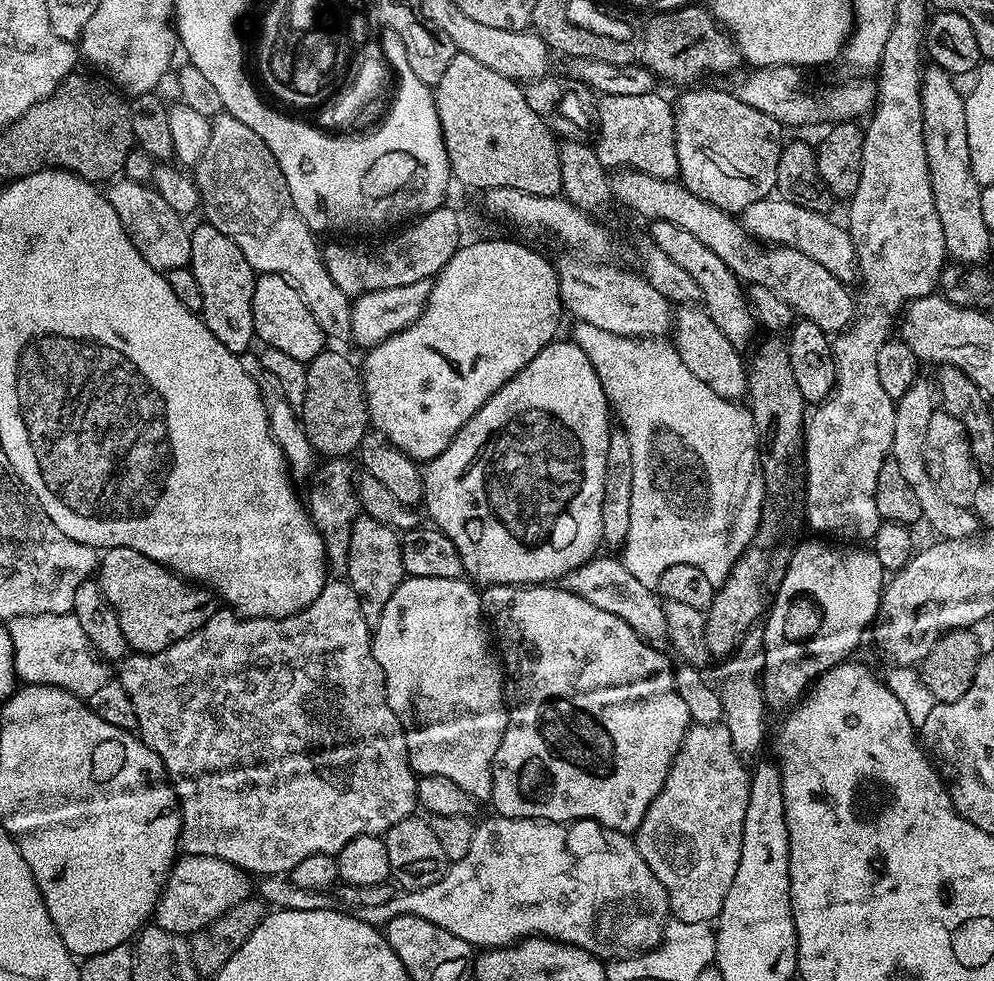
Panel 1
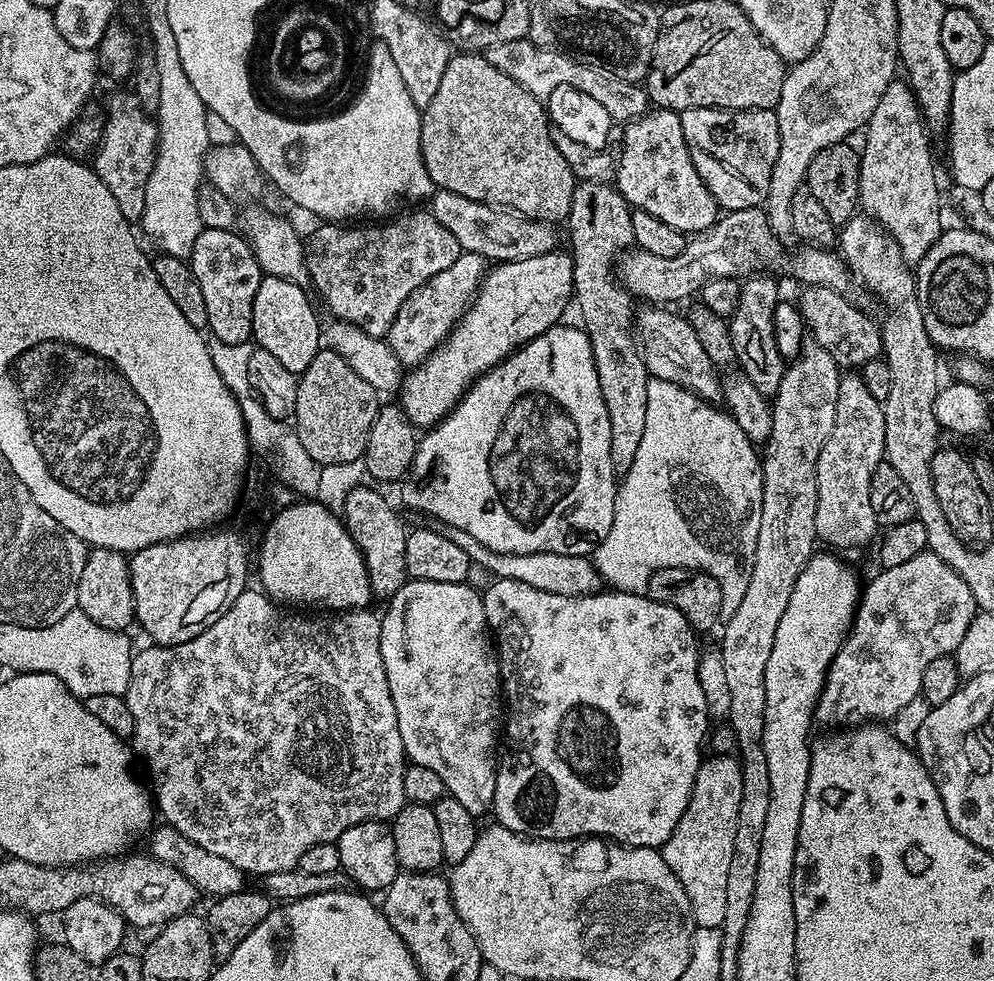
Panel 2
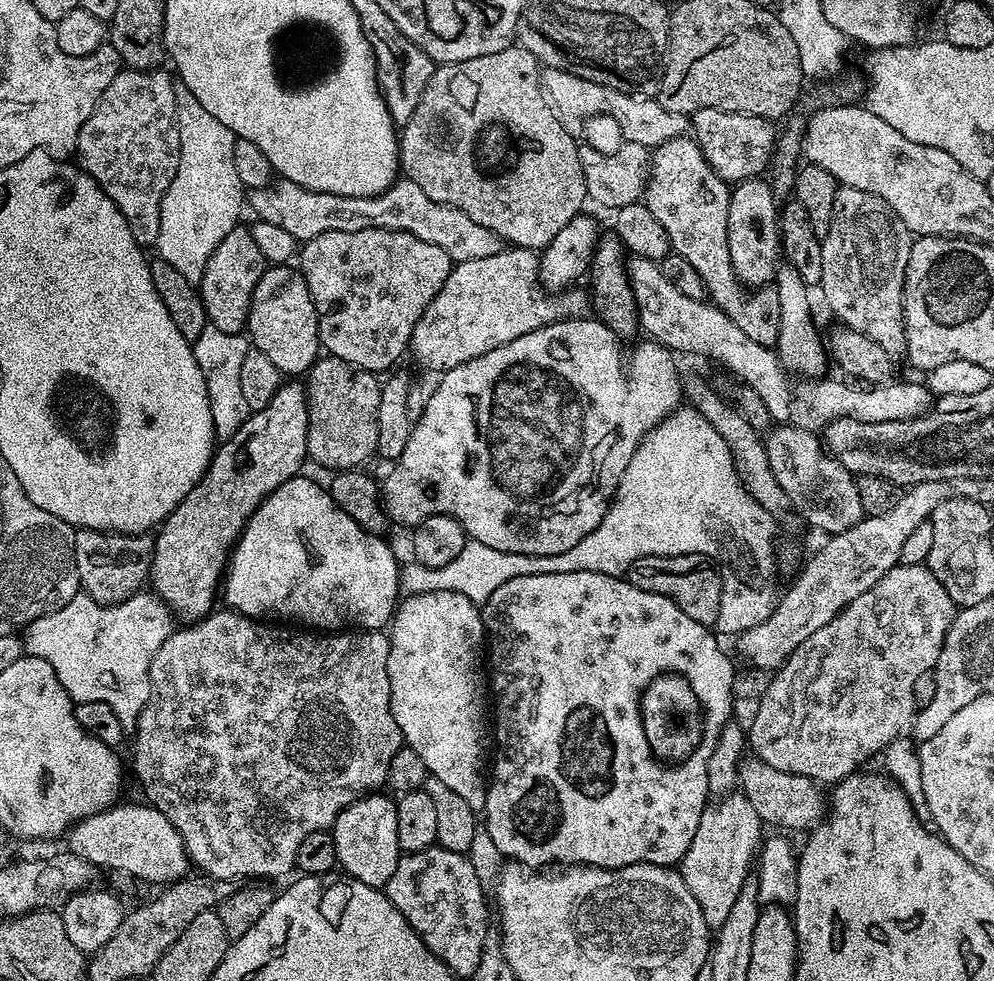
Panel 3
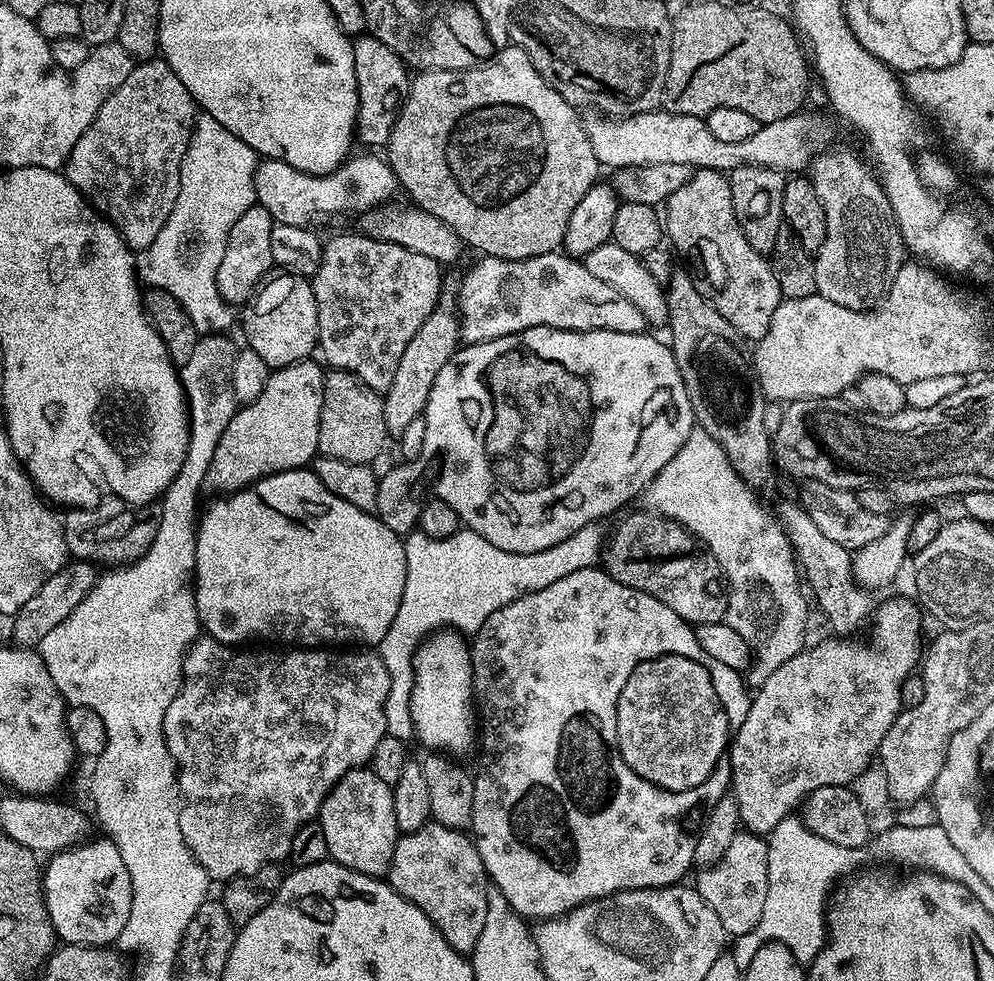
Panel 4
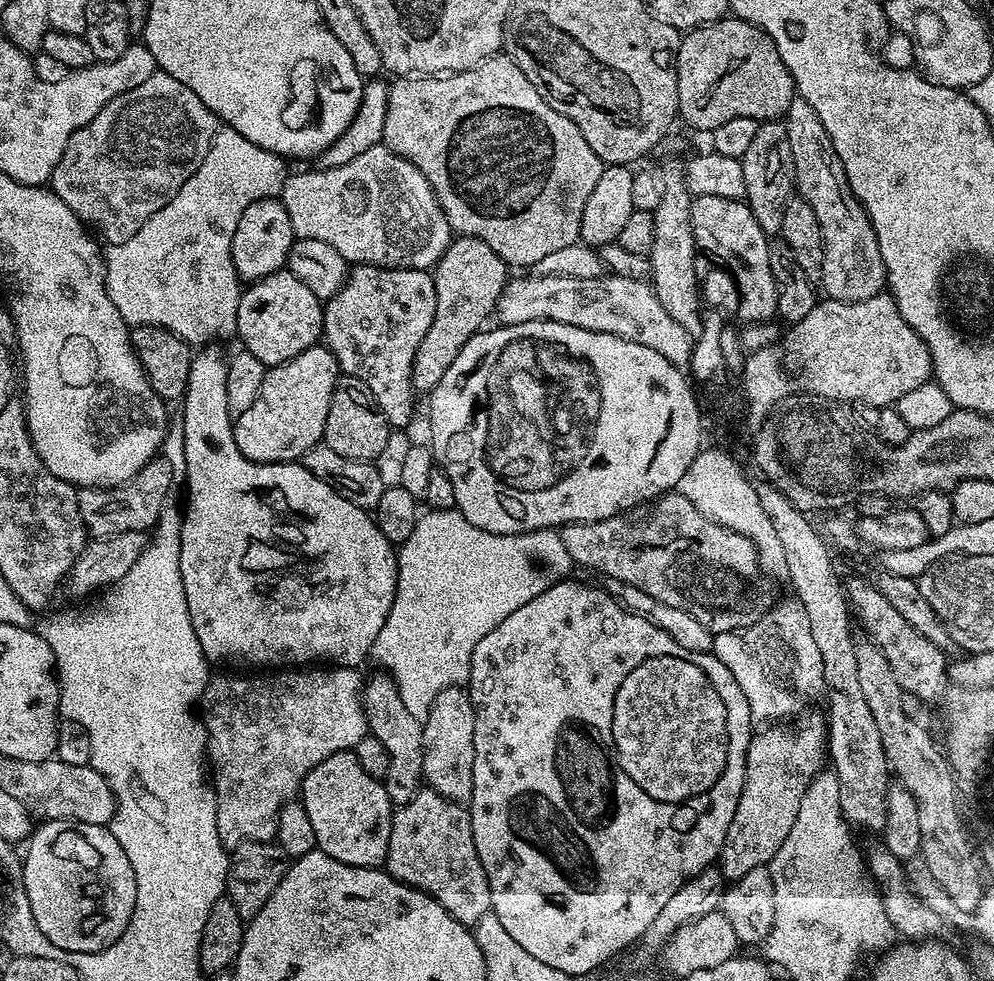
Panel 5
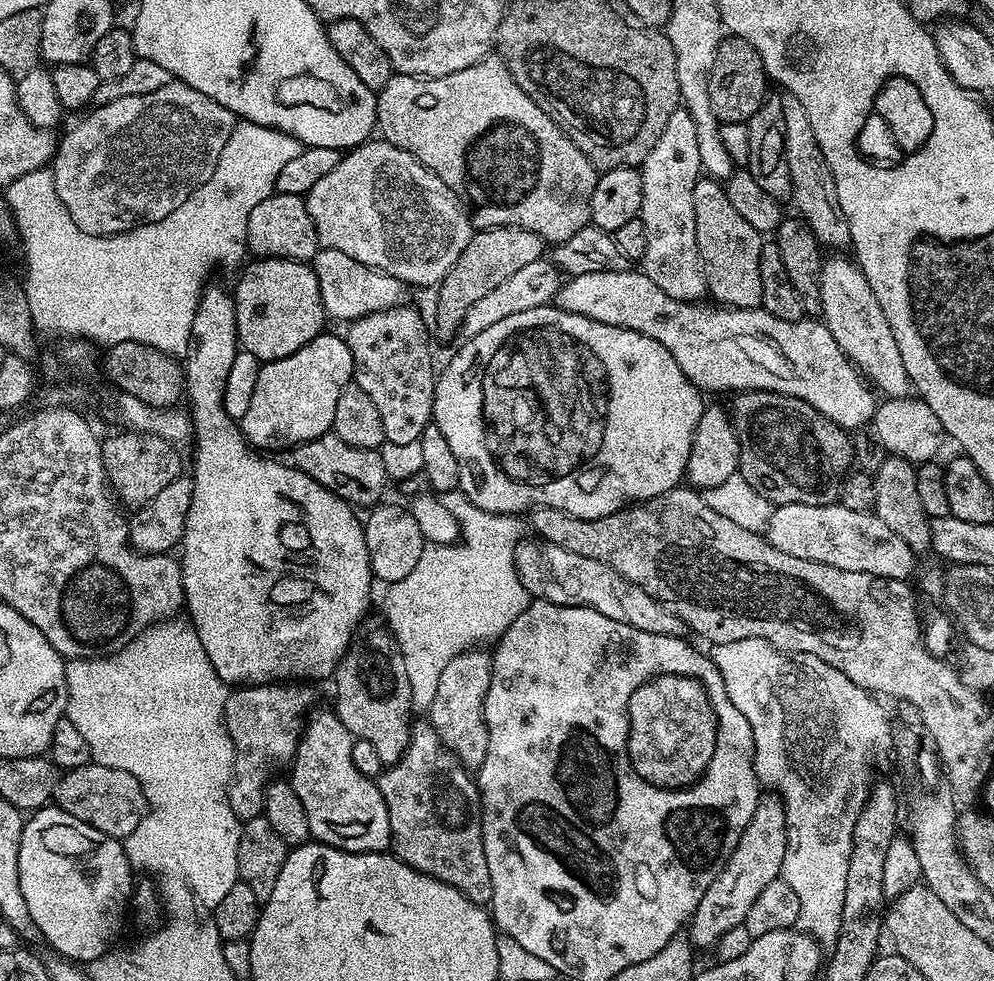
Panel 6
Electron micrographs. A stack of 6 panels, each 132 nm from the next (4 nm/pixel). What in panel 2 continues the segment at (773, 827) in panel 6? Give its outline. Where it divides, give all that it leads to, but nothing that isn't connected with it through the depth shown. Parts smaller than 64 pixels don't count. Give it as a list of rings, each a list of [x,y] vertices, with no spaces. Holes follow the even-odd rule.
[[[924,551],[918,554],[918,558],[910,558],[910,562],[905,562],[903,566],[890,566],[883,570],[877,571],[877,576],[873,578],[872,585],[863,589],[859,605],[856,609],[856,615],[852,621],[852,627],[847,636],[845,636],[838,654],[832,659],[832,665],[828,667],[828,673],[824,679],[824,688],[820,691],[820,701],[816,704],[815,719],[828,726],[859,726],[865,722],[888,722],[892,717],[906,706],[906,702],[914,702],[920,696],[920,687],[922,686],[922,674],[926,674],[926,666],[934,662],[934,658],[943,656],[952,656],[955,653],[958,642],[962,642],[963,635],[970,626],[972,619],[978,615],[978,609],[974,602],[974,594],[970,594],[970,586],[958,573],[950,568],[938,554],[930,551]]]

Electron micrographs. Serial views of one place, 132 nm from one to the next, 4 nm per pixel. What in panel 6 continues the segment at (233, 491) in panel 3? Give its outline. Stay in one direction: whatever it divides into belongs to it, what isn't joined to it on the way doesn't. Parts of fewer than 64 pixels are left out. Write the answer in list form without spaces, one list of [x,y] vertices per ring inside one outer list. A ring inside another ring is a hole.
[[[328,335],[315,336],[309,344],[302,346],[302,350],[286,358],[261,363],[250,407],[238,422],[240,433],[253,449],[280,454],[276,452],[283,448],[291,450],[331,429],[334,410],[338,410],[340,389],[353,383],[354,377],[347,339],[343,335]]]

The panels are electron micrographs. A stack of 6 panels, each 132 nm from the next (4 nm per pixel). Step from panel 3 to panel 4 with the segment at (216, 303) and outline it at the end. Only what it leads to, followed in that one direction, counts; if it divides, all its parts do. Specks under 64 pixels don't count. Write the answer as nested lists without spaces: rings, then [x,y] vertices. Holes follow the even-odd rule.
[[[257,203],[253,204],[250,210],[246,210],[246,214],[238,218],[238,222],[234,222],[234,230],[230,230],[230,238],[226,242],[226,254],[222,256],[222,266],[218,268],[218,290],[227,304],[247,305],[269,273],[273,271],[273,223],[270,210]]]

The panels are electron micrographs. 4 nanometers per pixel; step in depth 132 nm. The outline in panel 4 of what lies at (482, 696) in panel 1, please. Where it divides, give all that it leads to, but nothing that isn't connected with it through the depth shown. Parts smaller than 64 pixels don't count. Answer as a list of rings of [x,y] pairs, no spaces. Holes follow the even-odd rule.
[[[432,634],[417,649],[414,657],[414,683],[412,686],[412,706],[410,721],[416,727],[416,736],[428,747],[444,754],[464,752],[473,747],[478,732],[478,712],[474,707],[472,691],[472,653],[469,645],[460,640],[450,640],[444,634]]]

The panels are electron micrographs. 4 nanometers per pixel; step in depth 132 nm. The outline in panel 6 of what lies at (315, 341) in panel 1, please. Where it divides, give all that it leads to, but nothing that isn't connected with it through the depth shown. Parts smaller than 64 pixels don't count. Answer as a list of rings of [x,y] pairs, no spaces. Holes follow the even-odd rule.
[[[256,258],[251,262],[243,265],[240,281],[234,287],[236,339],[243,351],[254,354],[261,362],[286,358],[325,331],[318,278],[311,263],[303,260]]]

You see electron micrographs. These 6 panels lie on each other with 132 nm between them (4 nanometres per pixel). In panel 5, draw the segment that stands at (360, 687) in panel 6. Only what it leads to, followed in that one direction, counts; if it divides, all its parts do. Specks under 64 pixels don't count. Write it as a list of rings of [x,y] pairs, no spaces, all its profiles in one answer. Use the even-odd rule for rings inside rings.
[[[380,675],[384,676],[372,676],[369,680],[367,677],[366,683],[363,685],[364,713],[368,719],[369,733],[374,738],[378,738],[378,742],[382,742],[382,746],[386,746],[386,754],[390,754],[390,770],[386,770],[382,783],[393,805],[399,806],[410,802],[410,798],[414,798],[414,794],[419,792],[422,787],[424,780],[424,726],[418,718],[414,718],[414,714],[410,714],[410,710],[406,710],[398,686],[391,675]]]

